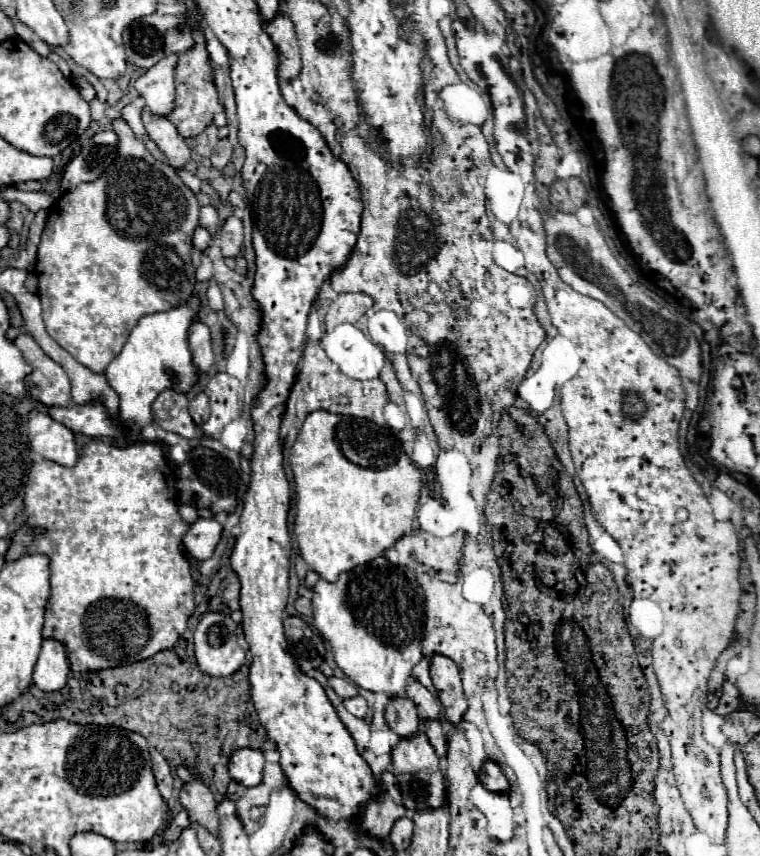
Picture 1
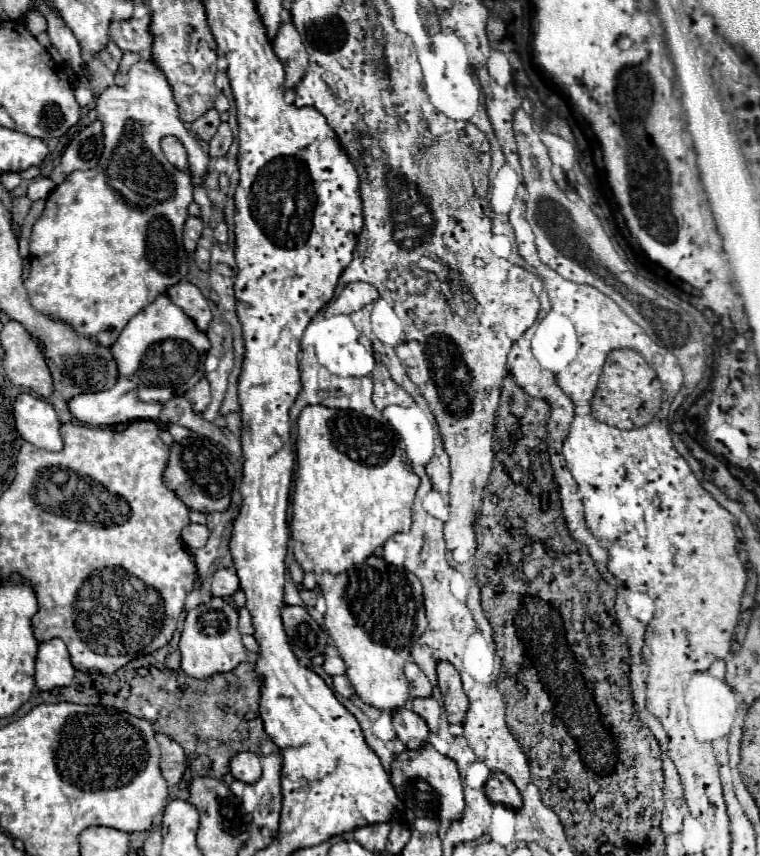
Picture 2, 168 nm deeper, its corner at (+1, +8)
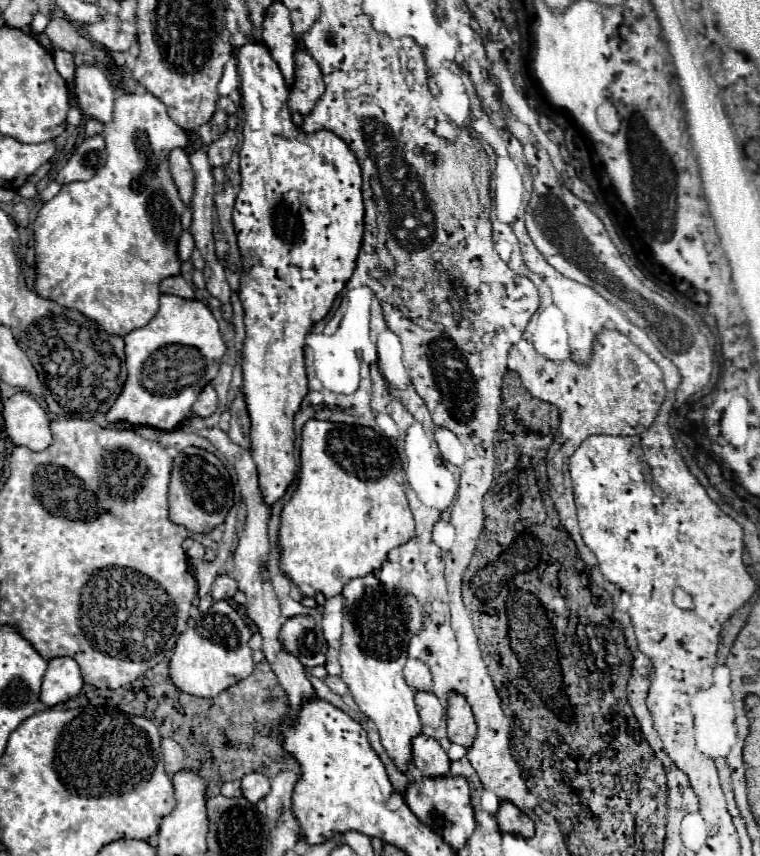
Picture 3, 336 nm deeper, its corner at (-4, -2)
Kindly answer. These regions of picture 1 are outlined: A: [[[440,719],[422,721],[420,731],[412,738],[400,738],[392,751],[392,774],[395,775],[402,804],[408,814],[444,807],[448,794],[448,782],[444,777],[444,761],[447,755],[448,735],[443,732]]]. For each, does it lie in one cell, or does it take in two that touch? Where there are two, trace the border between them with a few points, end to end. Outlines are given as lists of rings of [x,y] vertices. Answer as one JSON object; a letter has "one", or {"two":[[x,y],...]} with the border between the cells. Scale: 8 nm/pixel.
{"A":{"two":[[420,730],[425,734],[428,742],[443,761]]}}

